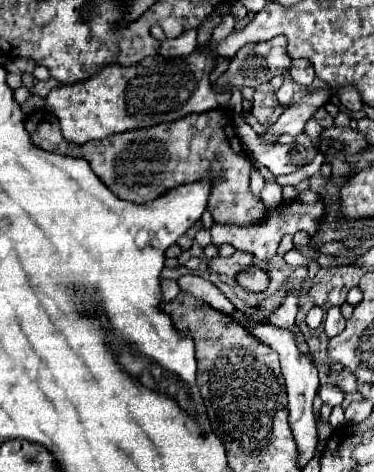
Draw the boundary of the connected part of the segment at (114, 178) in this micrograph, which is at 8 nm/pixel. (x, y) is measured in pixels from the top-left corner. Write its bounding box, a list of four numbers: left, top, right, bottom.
[26,109,266,227]

